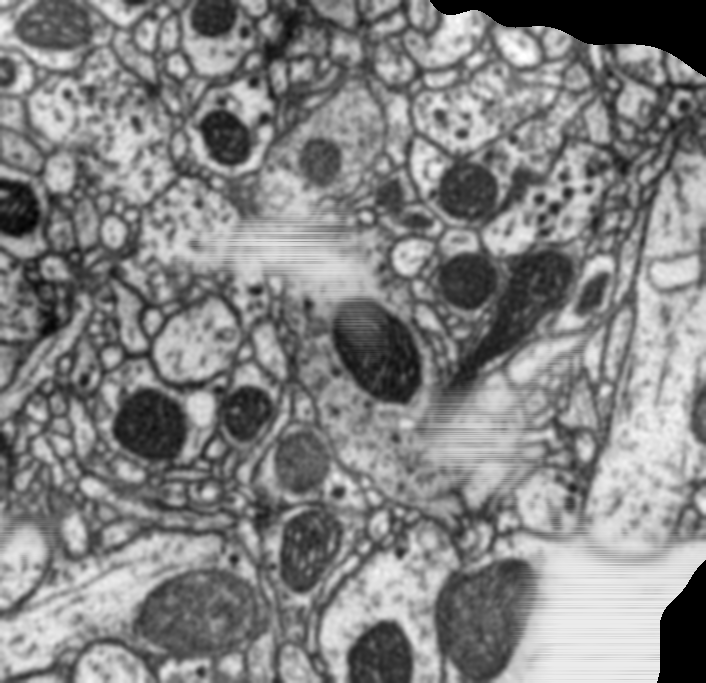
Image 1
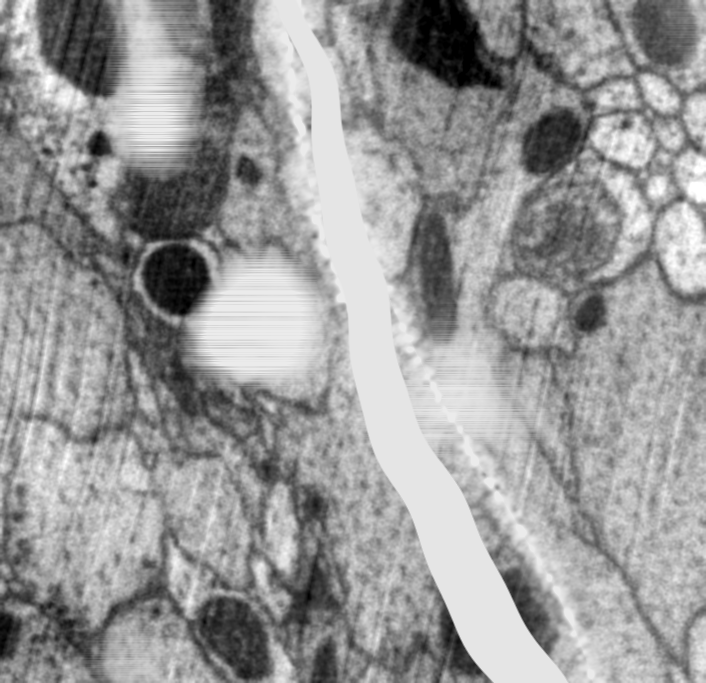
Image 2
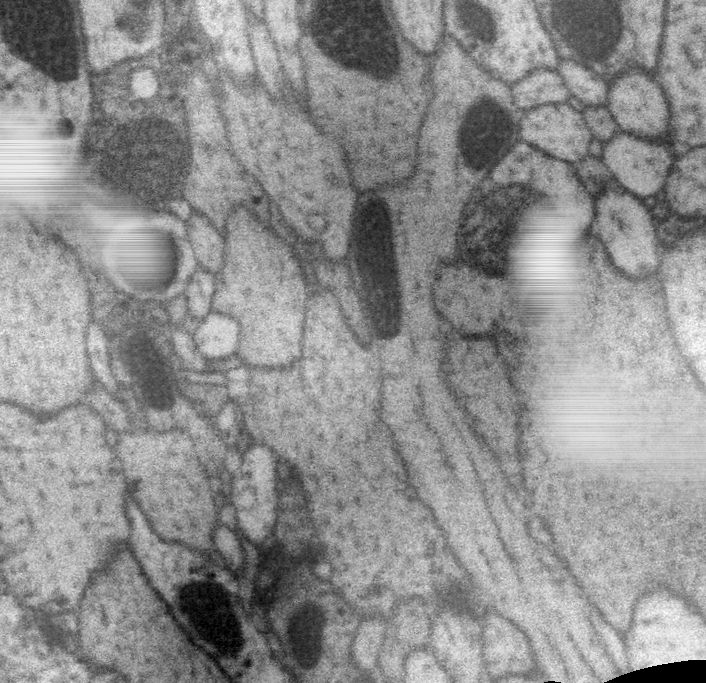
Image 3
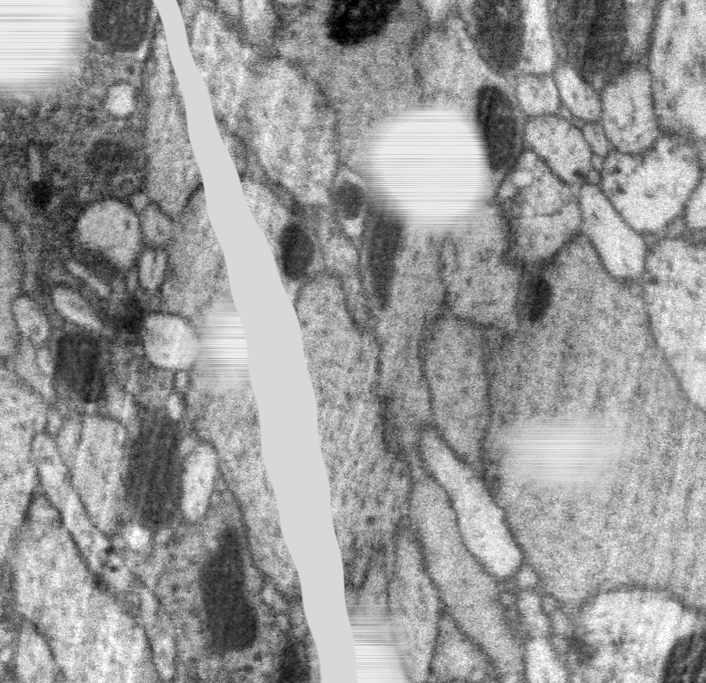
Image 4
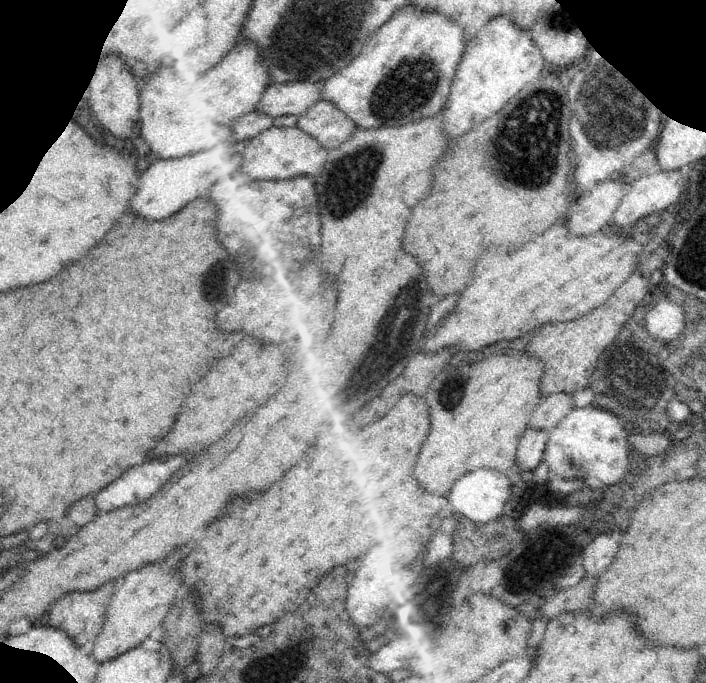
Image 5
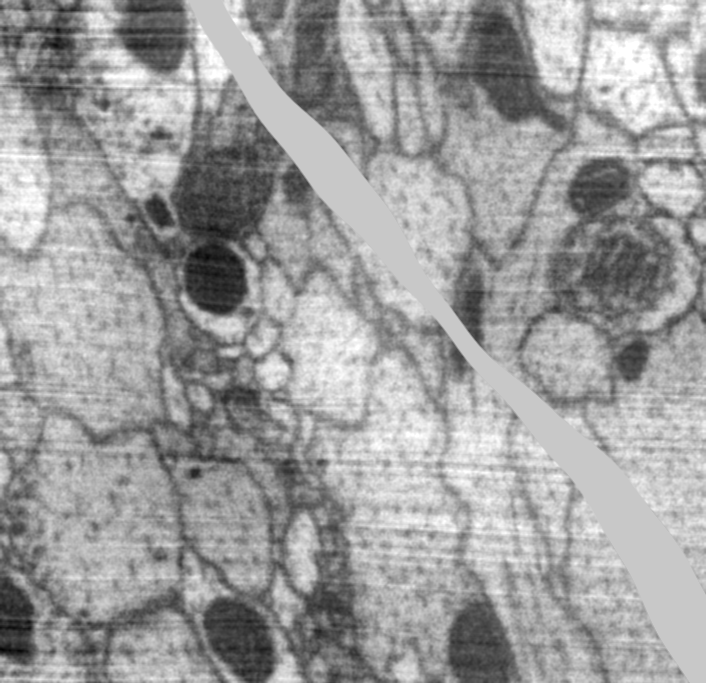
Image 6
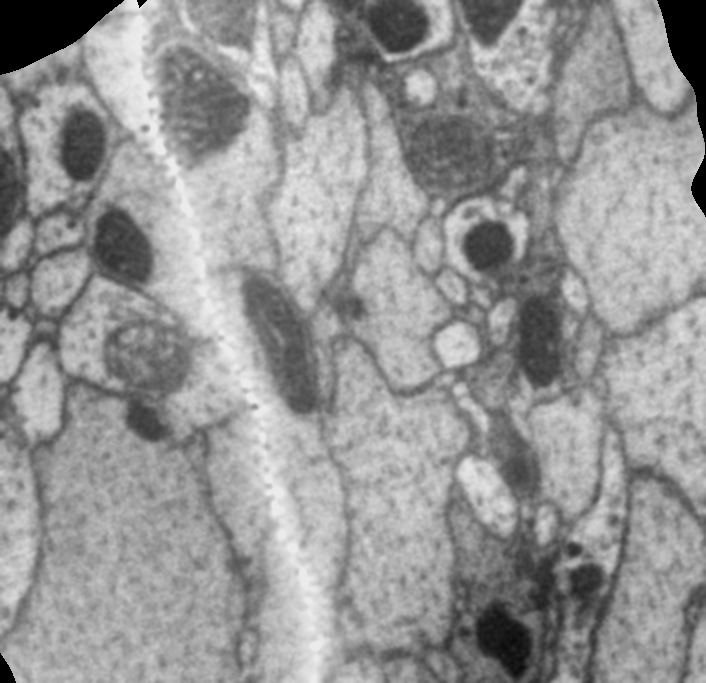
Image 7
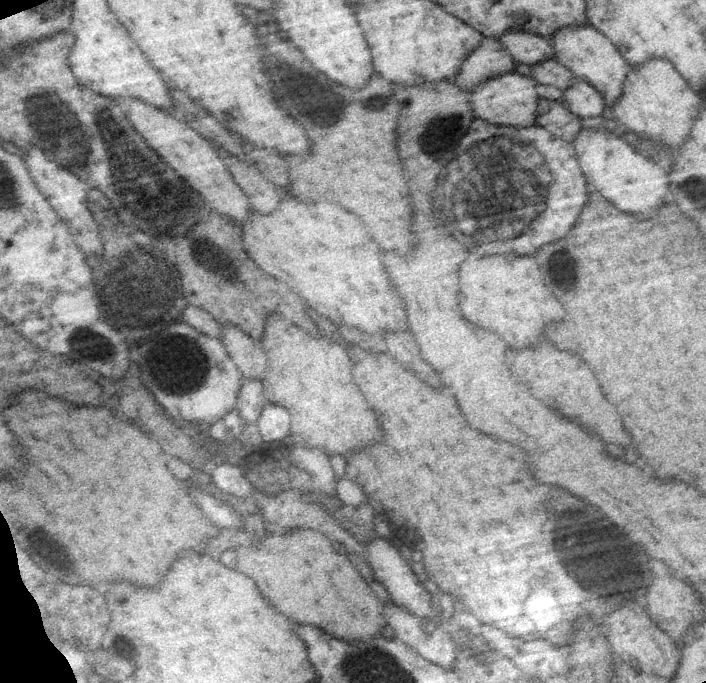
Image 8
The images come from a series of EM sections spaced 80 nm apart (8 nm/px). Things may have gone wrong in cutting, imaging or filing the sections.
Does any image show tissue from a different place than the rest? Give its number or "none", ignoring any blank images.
1

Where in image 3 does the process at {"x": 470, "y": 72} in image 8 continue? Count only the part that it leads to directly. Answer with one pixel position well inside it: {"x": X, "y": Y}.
{"x": 542, "y": 85}

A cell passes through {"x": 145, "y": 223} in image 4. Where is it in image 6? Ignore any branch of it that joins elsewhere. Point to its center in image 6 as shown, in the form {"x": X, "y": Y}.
{"x": 278, "y": 294}

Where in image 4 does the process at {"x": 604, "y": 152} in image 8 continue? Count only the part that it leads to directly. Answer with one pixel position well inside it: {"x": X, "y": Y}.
{"x": 623, "y": 249}

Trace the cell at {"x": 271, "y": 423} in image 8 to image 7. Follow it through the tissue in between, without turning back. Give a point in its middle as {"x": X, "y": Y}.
{"x": 457, "y": 344}

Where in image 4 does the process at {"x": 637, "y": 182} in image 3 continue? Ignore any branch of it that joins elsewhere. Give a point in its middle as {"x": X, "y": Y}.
{"x": 647, "y": 190}

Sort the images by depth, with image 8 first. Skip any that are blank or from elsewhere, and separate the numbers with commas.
8, 6, 2, 3, 7, 5, 4

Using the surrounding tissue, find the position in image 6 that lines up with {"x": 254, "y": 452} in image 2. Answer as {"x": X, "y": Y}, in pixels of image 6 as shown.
{"x": 278, "y": 451}

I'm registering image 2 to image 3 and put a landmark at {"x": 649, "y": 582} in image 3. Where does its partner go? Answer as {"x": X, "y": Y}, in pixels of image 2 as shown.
{"x": 699, "y": 585}

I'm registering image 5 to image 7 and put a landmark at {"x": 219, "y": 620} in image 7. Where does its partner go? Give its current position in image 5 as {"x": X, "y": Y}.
{"x": 93, "y": 471}

